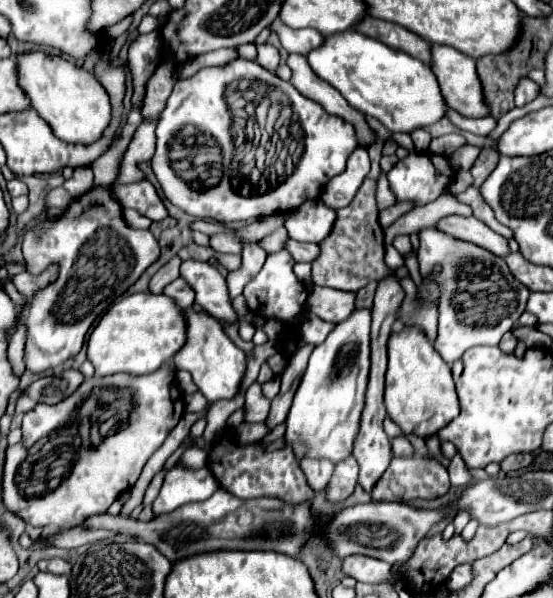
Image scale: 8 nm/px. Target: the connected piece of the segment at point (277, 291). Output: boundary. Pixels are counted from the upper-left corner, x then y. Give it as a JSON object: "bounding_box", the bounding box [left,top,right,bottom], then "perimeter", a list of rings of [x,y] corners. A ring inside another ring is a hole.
{"bounding_box":[243,249,307,323],"perimeter":[[[285,249],[277,251],[273,255],[267,255],[267,261],[265,261],[263,269],[259,271],[259,275],[251,283],[247,283],[247,287],[243,291],[249,311],[253,311],[255,315],[261,315],[265,319],[279,319],[283,323],[291,323],[293,319],[303,315],[305,301],[307,301],[307,289],[295,277],[293,265],[295,265],[295,261],[291,259],[291,255]]]}

